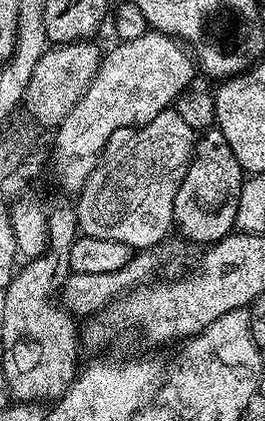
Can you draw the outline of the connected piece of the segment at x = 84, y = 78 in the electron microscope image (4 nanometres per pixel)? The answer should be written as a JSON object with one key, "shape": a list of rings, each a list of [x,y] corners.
{"shape":[[[80,39],[77,43],[58,43],[49,46],[42,53],[38,65],[34,65],[34,73],[30,76],[30,85],[26,85],[23,110],[28,110],[28,115],[40,127],[55,129],[59,127],[70,109],[82,101],[82,93],[90,89],[90,81],[100,68],[102,47],[96,41]]]}

